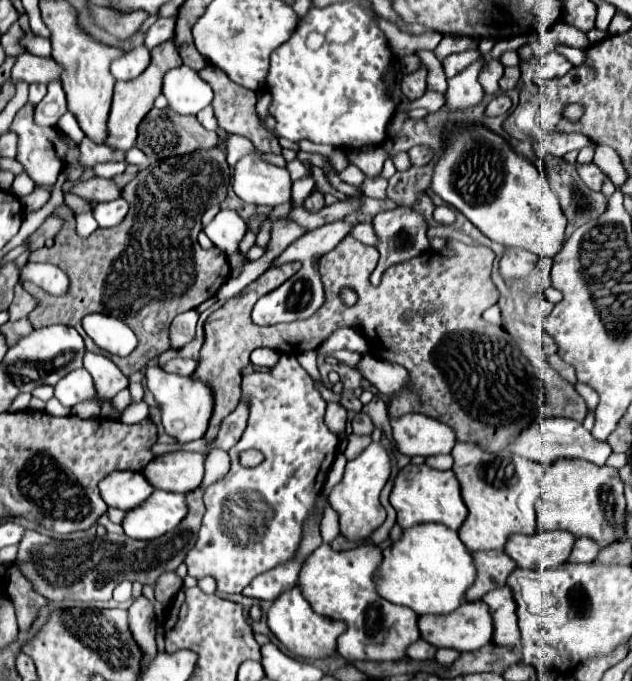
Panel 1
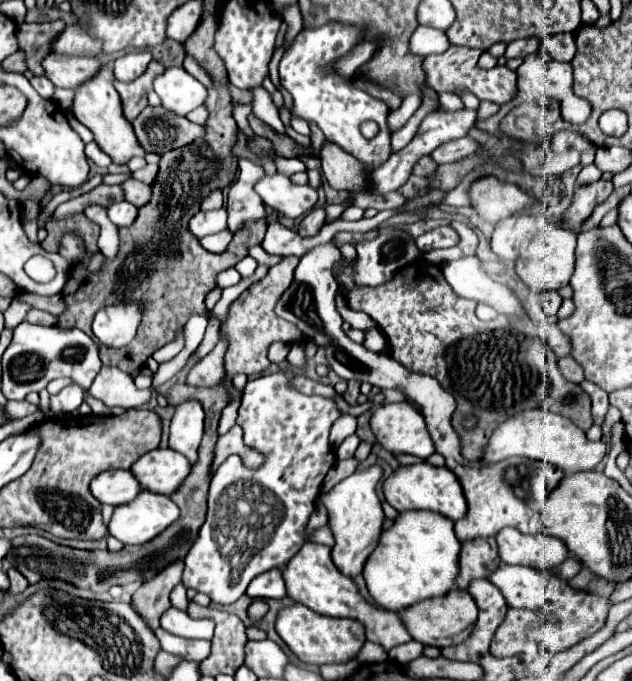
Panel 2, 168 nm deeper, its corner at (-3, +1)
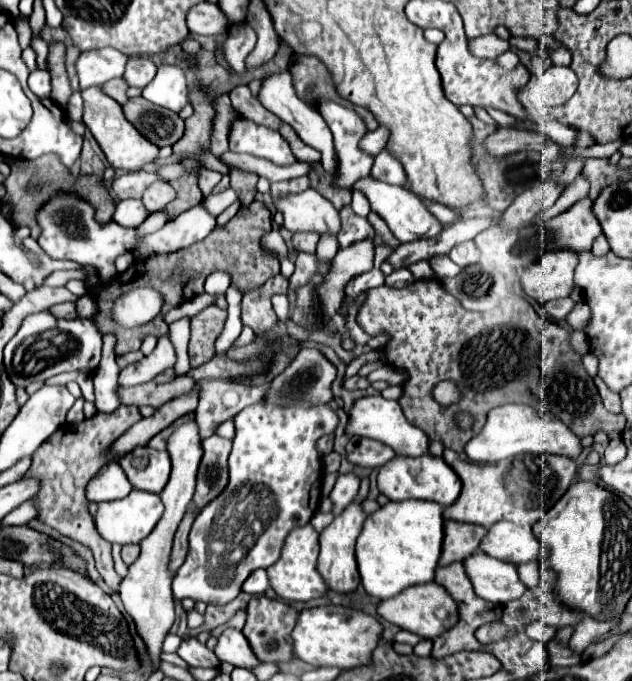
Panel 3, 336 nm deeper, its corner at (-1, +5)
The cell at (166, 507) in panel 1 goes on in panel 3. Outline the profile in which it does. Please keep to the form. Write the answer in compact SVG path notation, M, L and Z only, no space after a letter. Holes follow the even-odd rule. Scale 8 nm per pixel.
M134 489L124 499L100 503L98 513L94 515L94 523L106 541L118 543L118 545L128 545L128 543L140 543L140 539L148 537L162 515L164 515L164 503L162 503L160 495Z

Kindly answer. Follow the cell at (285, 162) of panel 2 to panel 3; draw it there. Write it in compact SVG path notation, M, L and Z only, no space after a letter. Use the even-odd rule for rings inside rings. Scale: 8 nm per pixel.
M248 119L234 121L230 129L230 151L234 153L250 153L254 157L268 159L276 165L296 163L288 141L272 129L260 127Z

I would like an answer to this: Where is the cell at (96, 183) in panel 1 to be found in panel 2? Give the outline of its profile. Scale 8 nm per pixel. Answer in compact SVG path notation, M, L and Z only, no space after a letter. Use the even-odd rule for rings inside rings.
M128 179L126 183L122 183L126 201L134 203L136 207L142 207L150 201L150 185L138 181L138 179Z

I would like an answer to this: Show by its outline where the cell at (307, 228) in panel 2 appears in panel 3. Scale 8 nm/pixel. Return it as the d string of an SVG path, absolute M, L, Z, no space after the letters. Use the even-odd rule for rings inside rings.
M294 233L292 237L292 243L296 247L296 251L308 251L308 253L314 253L316 251L316 243L318 243L320 235L318 233Z

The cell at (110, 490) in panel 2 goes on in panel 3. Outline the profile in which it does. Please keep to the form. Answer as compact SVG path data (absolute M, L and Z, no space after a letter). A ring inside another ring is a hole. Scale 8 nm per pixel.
M108 463L90 479L86 487L88 501L96 501L96 503L124 499L130 491L132 491L132 485L118 463Z

